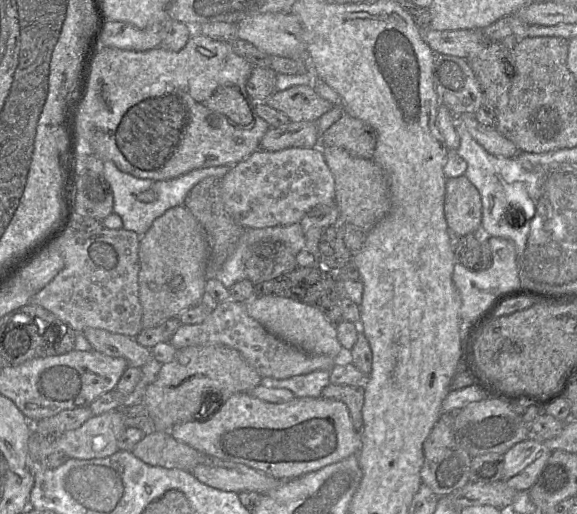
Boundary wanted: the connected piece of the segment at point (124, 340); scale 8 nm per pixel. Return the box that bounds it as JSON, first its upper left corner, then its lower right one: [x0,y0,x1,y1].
[82,328,152,368]

